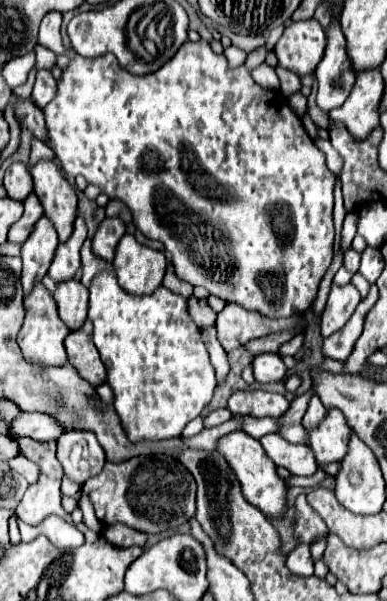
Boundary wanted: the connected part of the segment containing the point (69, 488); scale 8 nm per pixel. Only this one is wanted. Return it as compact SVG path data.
M64 475L61 483L61 494L62 496L69 495L69 497L78 499L78 496L81 494L81 485L72 482Z

